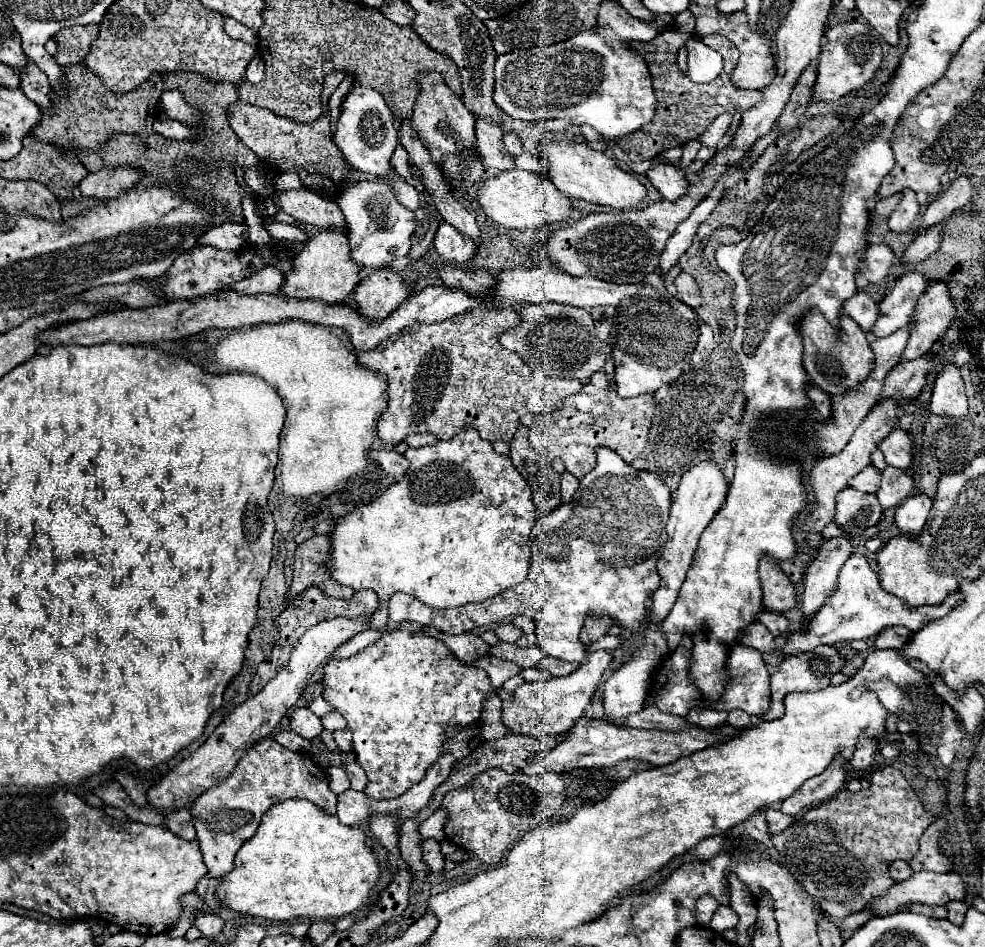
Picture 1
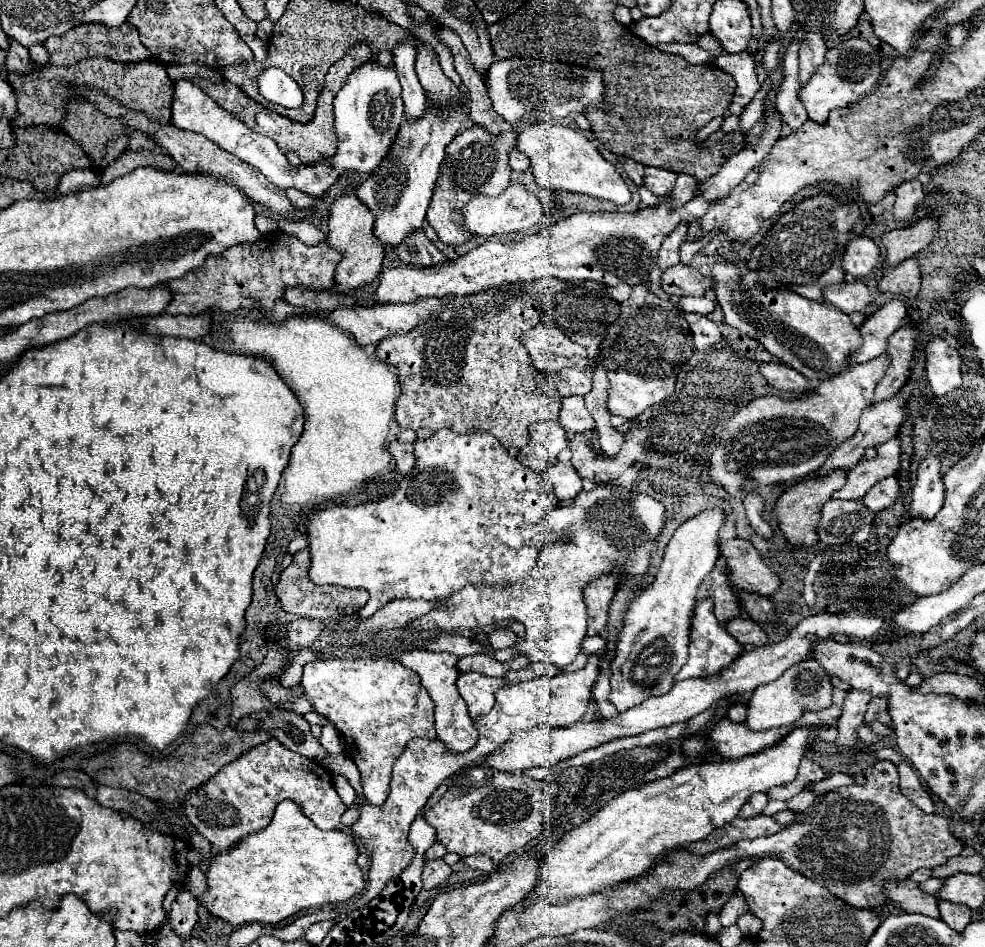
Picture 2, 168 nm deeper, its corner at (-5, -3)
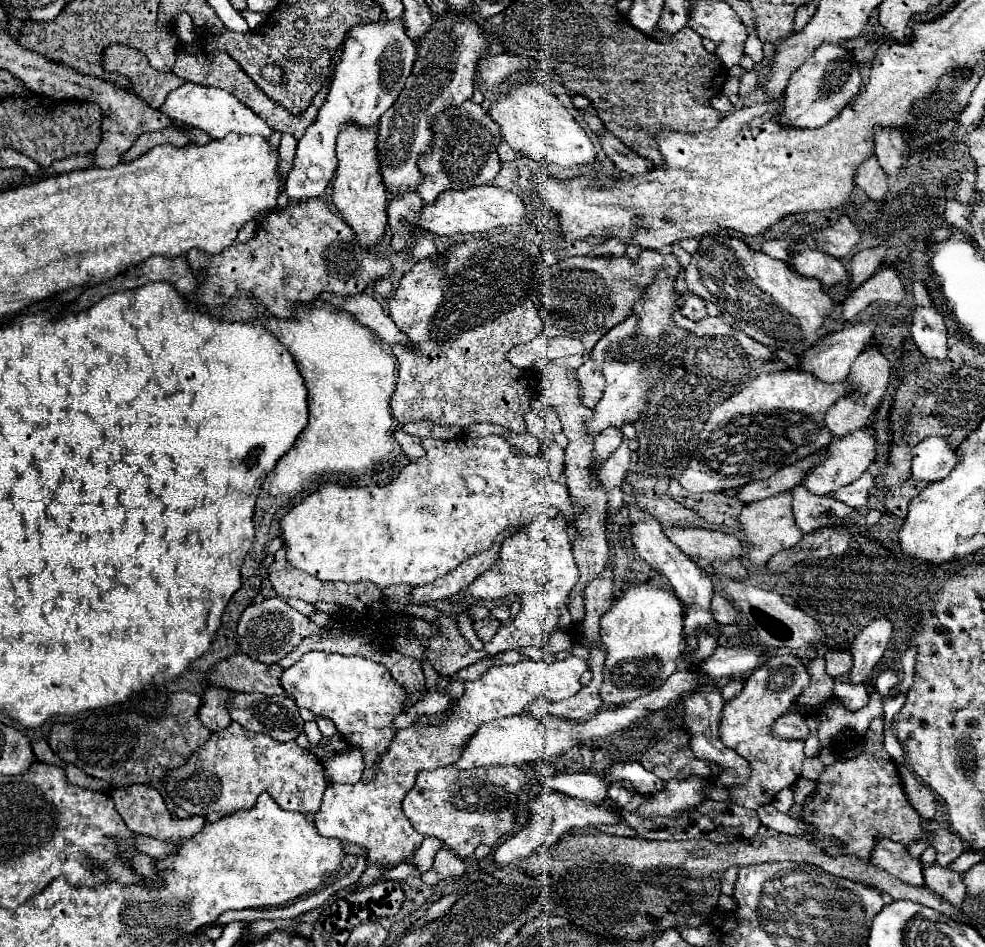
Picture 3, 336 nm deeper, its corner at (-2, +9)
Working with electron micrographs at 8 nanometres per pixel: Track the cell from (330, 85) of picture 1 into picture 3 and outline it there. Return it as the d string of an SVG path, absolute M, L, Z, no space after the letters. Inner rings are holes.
M337 48L337 52L333 54L333 60L329 64L329 74L327 74L327 80L325 84L321 86L321 92L317 92L311 100L311 106L303 112L303 114L291 114L289 110L285 110L281 104L273 102L271 98L267 98L259 88L257 84L239 68L239 64L225 52L211 52L211 54L203 54L203 52L197 52L197 54L177 54L177 62L173 66L173 72L181 78L181 80L189 80L189 82L195 82L195 84L203 84L203 86L217 86L217 88L223 88L231 94L235 94L247 108L251 108L257 116L261 116L269 126L271 130L277 130L277 132L287 132L291 136L295 136L297 140L301 140L301 136L305 134L307 126L311 126L315 120L317 120L317 112L319 108L325 104L325 98L327 98L327 92L329 92L329 84L331 84L331 76L335 72L335 66L337 62L341 60L341 48Z

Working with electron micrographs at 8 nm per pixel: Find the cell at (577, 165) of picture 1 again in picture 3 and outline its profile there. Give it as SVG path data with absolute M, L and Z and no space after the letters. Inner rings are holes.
M517 84L509 88L509 92L501 94L499 100L491 104L489 116L501 126L501 134L511 148L535 162L545 162L549 166L565 170L573 166L599 164L595 146L587 132L567 112L567 108L541 84Z

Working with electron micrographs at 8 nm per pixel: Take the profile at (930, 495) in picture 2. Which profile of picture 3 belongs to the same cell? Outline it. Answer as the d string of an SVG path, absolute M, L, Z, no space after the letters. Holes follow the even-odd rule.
M925 438L913 448L911 474L919 482L933 484L943 480L955 464L955 452L949 448L945 438Z

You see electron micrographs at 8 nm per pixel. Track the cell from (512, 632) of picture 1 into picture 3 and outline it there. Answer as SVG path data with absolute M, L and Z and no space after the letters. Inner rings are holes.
M489 616L489 618L485 618L485 620L475 622L473 628L475 628L477 636L479 636L483 642L489 642L489 640L495 636L495 632L501 628L501 622L497 622L493 616Z

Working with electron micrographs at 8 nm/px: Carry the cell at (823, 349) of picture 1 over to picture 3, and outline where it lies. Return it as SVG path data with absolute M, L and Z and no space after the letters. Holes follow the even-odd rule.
M725 230L707 234L701 238L699 250L691 256L691 262L685 270L685 282L691 294L697 294L703 300L715 302L719 312L729 316L735 328L743 330L747 336L751 336L753 340L765 346L771 346L775 350L787 350L795 356L801 356L805 350L809 350L809 346L819 342L821 326L825 318L837 308L835 300L823 290L821 282L797 276L791 268L787 268L785 262L773 260L761 252L753 252L739 238L729 238L729 232Z

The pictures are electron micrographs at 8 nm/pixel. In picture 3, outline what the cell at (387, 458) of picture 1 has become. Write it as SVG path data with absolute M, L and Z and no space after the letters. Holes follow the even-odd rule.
M409 436L409 442L399 442L399 446L401 446L401 450L403 450L403 454L409 458L409 460L417 460L417 458L421 458L425 452L423 452L423 448L421 448L421 444L419 444L419 438L417 436Z

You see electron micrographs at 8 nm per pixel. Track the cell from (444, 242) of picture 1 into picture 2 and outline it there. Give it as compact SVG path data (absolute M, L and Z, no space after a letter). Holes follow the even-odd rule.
M474 124L466 132L458 134L446 148L446 158L440 166L440 176L434 188L434 198L428 208L426 220L438 232L444 244L466 244L472 236L460 228L460 208L468 204L472 194L500 194L510 186L510 166L508 152L514 144L514 132L510 128L502 130L498 136L490 134L484 126Z

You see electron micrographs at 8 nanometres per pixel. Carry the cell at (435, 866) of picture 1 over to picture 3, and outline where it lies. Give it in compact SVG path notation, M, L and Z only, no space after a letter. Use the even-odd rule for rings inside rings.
M441 848L437 854L435 854L435 862L433 862L433 868L423 872L421 874L421 880L425 884L437 884L439 880L443 878L449 878L449 876L461 876L465 870L463 866L463 860L453 854L451 850L447 848Z

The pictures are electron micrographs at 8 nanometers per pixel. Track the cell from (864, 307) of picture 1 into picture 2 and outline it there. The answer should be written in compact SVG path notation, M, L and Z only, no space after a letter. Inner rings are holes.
M844 282L838 286L824 288L824 300L836 308L840 308L846 314L852 312L864 312L870 304L872 296L866 284L862 282Z

